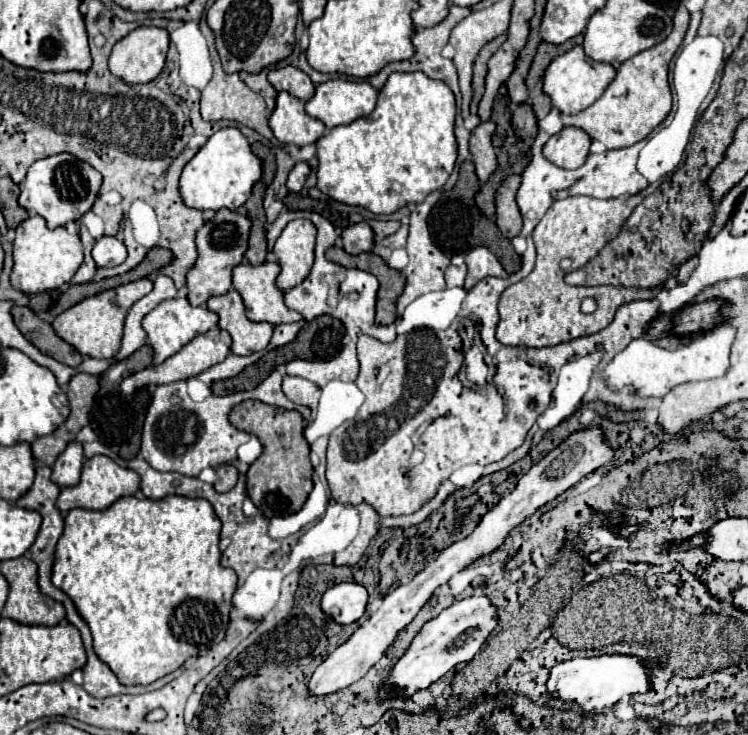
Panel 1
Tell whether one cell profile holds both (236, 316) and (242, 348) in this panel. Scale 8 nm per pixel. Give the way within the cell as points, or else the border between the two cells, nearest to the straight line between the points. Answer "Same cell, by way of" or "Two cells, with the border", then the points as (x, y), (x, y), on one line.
Same cell, by way of (236, 333)

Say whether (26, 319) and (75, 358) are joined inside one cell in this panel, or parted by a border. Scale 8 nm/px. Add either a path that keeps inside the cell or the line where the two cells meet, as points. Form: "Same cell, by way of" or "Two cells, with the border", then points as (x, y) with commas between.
Same cell, by way of (47, 342)

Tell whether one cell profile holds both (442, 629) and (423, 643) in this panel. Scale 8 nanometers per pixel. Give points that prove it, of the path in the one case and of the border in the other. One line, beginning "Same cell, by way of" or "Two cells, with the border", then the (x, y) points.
Same cell, by way of (427, 640)

